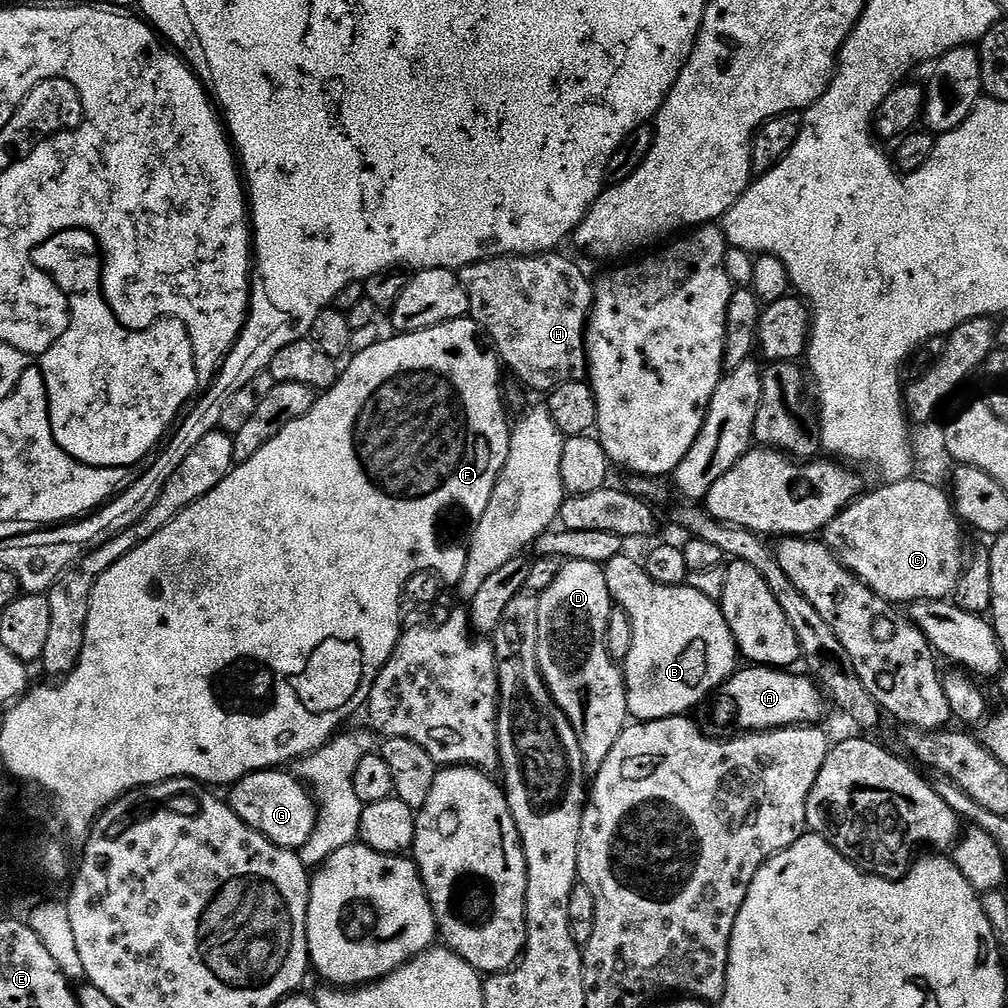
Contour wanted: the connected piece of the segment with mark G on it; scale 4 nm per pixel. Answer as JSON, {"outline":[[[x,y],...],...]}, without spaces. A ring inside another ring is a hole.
{"outline":[[[265,770],[252,772],[231,785],[226,802],[258,834],[262,834],[272,844],[280,848],[299,850],[314,834],[317,822],[317,804],[313,793],[303,780],[288,770]]]}

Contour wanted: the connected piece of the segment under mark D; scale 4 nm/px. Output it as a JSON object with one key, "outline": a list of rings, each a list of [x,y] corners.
{"outline":[[[569,560],[563,565],[544,592],[539,593],[538,606],[538,666],[552,700],[566,714],[578,734],[578,746],[582,746],[584,767],[595,774],[606,762],[606,754],[618,742],[629,723],[628,689],[624,686],[624,673],[617,661],[610,658],[606,646],[606,626],[614,607],[610,590],[606,586],[606,574],[601,565],[594,562]]]}

